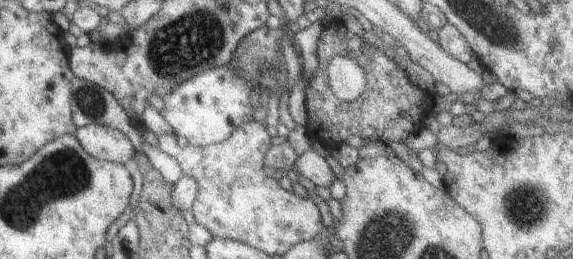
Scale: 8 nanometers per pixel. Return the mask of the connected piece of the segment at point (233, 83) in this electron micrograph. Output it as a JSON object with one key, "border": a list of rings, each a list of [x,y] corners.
{"border":[[[226,64],[192,75],[174,85],[170,92],[161,96],[164,106],[158,114],[172,128],[174,136],[184,138],[190,146],[203,147],[219,143],[228,138],[237,126],[253,120],[248,96],[250,88],[247,82]]]}

